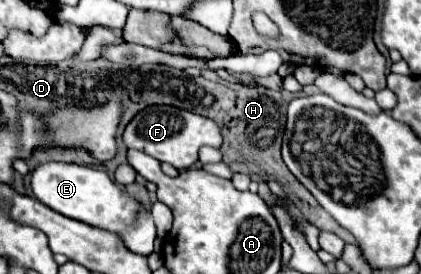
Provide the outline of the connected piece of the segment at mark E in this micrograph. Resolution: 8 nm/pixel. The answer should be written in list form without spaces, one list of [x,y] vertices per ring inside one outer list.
[[[44,162],[30,172],[30,186],[34,196],[52,210],[58,210],[60,214],[86,222],[90,226],[100,226],[118,232],[132,252],[146,256],[152,254],[156,226],[152,222],[150,212],[146,212],[146,208],[136,198],[124,194],[104,170],[68,162]]]

